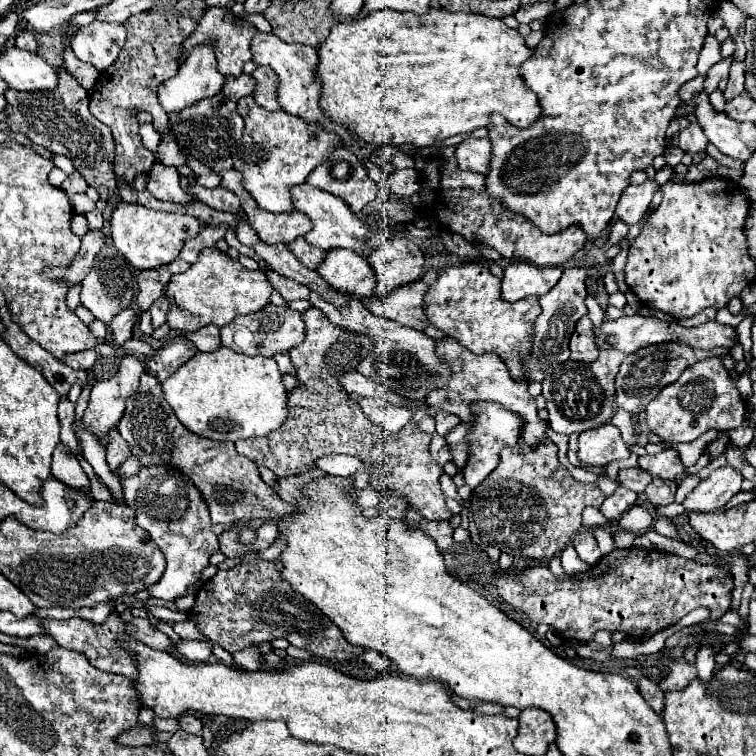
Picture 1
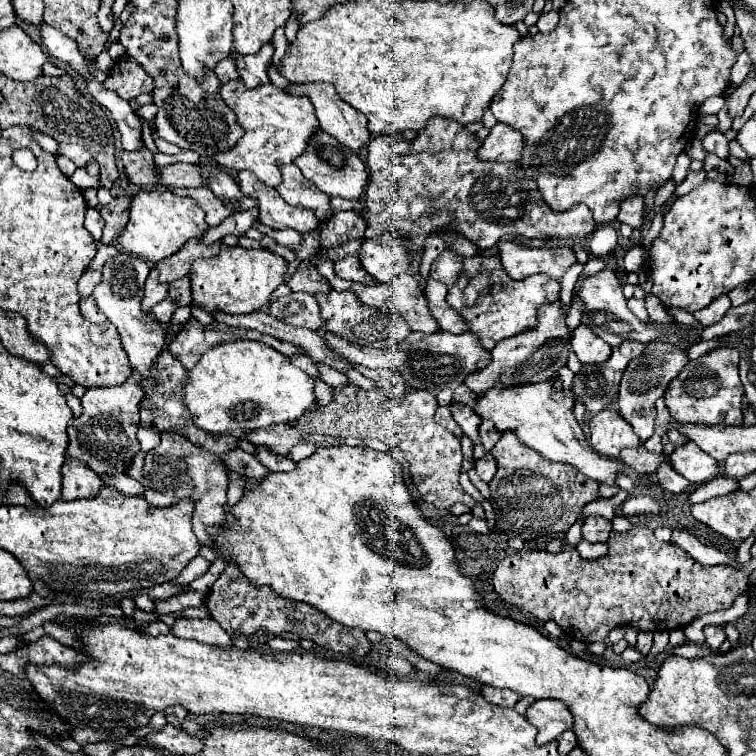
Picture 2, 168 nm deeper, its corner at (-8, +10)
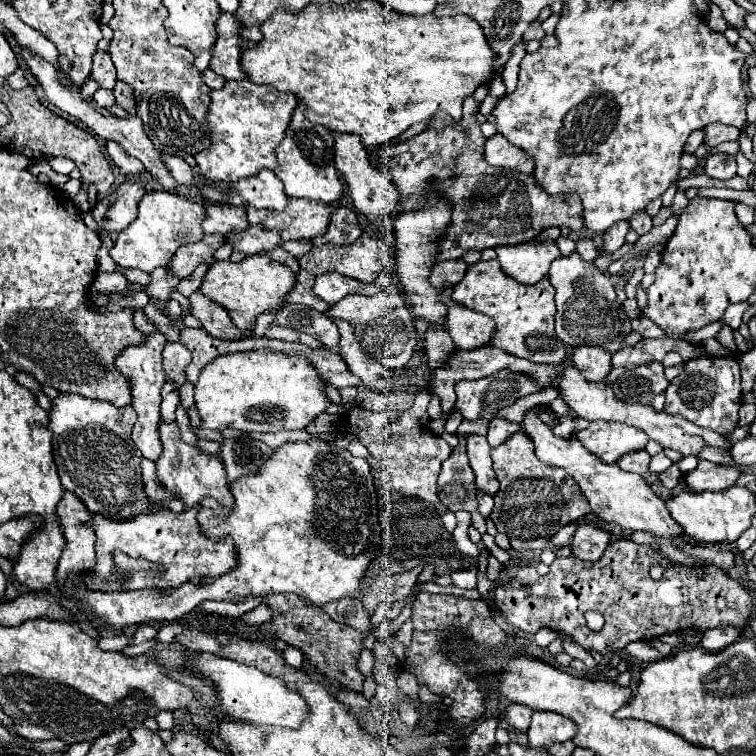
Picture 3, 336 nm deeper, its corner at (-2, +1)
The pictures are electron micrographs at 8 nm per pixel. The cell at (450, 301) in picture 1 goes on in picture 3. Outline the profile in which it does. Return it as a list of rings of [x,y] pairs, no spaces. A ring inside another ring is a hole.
[[[496,259],[478,261],[468,267],[464,279],[454,285],[452,299],[472,311],[486,313],[496,321],[496,333],[492,339],[494,347],[506,349],[516,357],[530,359],[532,363],[564,363],[566,347],[560,341],[554,341],[554,287],[550,279],[544,277],[534,285],[522,285],[512,277],[502,273]]]

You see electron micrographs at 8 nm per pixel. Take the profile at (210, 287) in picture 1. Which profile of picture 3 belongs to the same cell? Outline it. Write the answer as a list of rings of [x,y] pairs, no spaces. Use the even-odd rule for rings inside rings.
[[[254,255],[246,257],[240,263],[232,261],[216,261],[200,287],[208,299],[218,301],[230,315],[232,323],[238,329],[250,329],[256,325],[256,317],[270,311],[280,311],[284,307],[284,299],[288,291],[294,287],[296,275],[282,263],[272,261],[268,255]]]

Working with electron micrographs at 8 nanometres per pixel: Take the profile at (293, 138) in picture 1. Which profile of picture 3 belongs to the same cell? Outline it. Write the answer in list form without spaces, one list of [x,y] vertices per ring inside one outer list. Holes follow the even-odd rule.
[[[250,79],[226,81],[222,91],[210,91],[210,107],[206,121],[210,125],[212,147],[198,153],[196,165],[206,179],[234,183],[256,175],[260,169],[274,169],[274,149],[284,139],[292,111],[298,101],[294,93],[282,93],[270,85],[256,85]]]

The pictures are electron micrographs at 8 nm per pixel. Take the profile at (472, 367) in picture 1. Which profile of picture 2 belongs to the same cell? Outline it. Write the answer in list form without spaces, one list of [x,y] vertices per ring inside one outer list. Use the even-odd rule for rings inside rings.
[[[550,382],[542,384],[522,384],[520,388],[490,388],[484,396],[476,396],[474,412],[480,418],[488,418],[500,428],[500,432],[512,432],[528,448],[540,452],[552,462],[564,462],[578,468],[592,480],[614,484],[616,474],[624,470],[622,462],[600,456],[588,442],[572,416],[574,396],[572,392],[554,392]]]

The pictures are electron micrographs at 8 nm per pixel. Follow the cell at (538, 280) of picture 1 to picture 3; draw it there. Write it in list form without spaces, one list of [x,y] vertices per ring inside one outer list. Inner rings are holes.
[[[524,241],[520,245],[496,247],[502,271],[520,283],[538,283],[548,275],[550,263],[560,255],[554,241]]]

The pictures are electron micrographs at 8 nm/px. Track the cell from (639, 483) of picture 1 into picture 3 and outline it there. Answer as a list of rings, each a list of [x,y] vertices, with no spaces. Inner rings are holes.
[[[644,449],[638,453],[626,453],[626,457],[618,459],[620,469],[630,471],[630,473],[638,473],[642,477],[650,477],[648,465],[650,465],[650,455]]]

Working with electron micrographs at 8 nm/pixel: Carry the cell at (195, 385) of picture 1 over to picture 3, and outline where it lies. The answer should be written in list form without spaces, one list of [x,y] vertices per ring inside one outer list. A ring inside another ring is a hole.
[[[256,349],[256,351],[244,351],[244,353],[228,353],[222,357],[216,357],[212,363],[208,363],[194,389],[194,399],[198,413],[202,417],[202,429],[224,429],[232,427],[246,433],[274,433],[282,429],[290,431],[304,431],[306,425],[314,423],[320,413],[324,413],[330,407],[330,399],[326,395],[326,381],[318,375],[316,367],[304,357],[304,355],[288,355],[280,351],[268,351],[268,349]]]

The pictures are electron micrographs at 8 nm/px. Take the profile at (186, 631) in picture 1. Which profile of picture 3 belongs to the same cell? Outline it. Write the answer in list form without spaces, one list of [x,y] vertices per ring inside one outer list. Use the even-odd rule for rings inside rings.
[[[144,623],[140,625],[133,635],[131,645],[138,645],[144,643],[145,641],[154,639],[158,631],[150,624]]]

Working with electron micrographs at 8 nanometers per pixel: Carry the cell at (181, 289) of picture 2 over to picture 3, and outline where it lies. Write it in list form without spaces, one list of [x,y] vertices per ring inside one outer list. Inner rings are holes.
[[[214,259],[208,261],[208,263],[198,265],[190,276],[179,282],[176,289],[184,296],[189,297],[194,291],[200,288],[203,278],[206,275],[206,271],[208,271],[208,267],[210,267],[212,263],[214,263]]]

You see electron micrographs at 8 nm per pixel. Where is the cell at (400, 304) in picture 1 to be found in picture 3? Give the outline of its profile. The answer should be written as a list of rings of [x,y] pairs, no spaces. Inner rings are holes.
[[[442,297],[442,301],[448,305],[448,333],[462,351],[472,351],[482,345],[490,345],[492,335],[496,331],[496,325],[490,317],[470,311],[450,297]]]

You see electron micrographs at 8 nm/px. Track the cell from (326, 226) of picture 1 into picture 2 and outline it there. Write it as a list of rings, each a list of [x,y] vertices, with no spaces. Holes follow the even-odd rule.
[[[296,164],[280,166],[280,172],[282,184],[276,190],[290,206],[310,208],[316,212],[318,220],[326,220],[332,214],[330,206],[332,196],[328,196],[326,192],[318,192],[318,188],[308,178],[304,178],[304,174],[300,172],[300,168],[296,168]]]

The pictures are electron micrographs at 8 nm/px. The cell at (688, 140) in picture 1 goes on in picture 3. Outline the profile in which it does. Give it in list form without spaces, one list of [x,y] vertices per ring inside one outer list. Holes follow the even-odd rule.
[[[716,153],[708,157],[706,175],[714,179],[732,179],[736,175],[736,157],[726,153]]]

